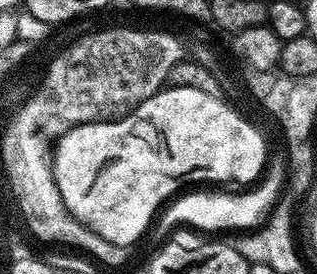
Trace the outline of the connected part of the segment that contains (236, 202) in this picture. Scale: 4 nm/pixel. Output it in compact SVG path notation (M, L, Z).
M270 155L260 180L247 192L231 194L229 192L188 192L178 195L162 209L149 231L149 238L155 244L165 242L172 234L171 230L179 224L187 224L199 230L217 232L219 230L248 230L258 227L278 202L287 178L288 162L286 155Z

